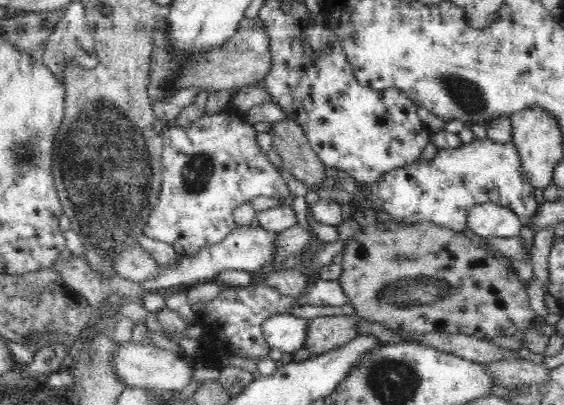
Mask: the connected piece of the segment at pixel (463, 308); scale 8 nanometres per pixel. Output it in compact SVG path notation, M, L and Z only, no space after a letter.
M358 207L352 218L360 224L361 231L344 245L341 253L343 272L338 280L348 303L366 321L381 323L393 333L403 331L412 342L416 335L438 331L490 340L500 335L514 335L538 320L518 274L510 270L506 262L474 245L464 232L454 232L432 223L404 225L396 220L382 223L372 208Z

